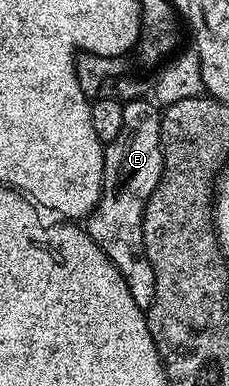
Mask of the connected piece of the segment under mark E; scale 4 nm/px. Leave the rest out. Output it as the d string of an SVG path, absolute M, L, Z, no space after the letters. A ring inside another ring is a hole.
M146 97L126 103L123 110L121 132L113 142L106 143L103 152L103 195L86 219L85 229L97 248L113 260L125 284L129 284L133 300L137 300L145 312L155 299L155 277L153 264L149 264L149 256L143 247L143 217L163 171L161 110Z

